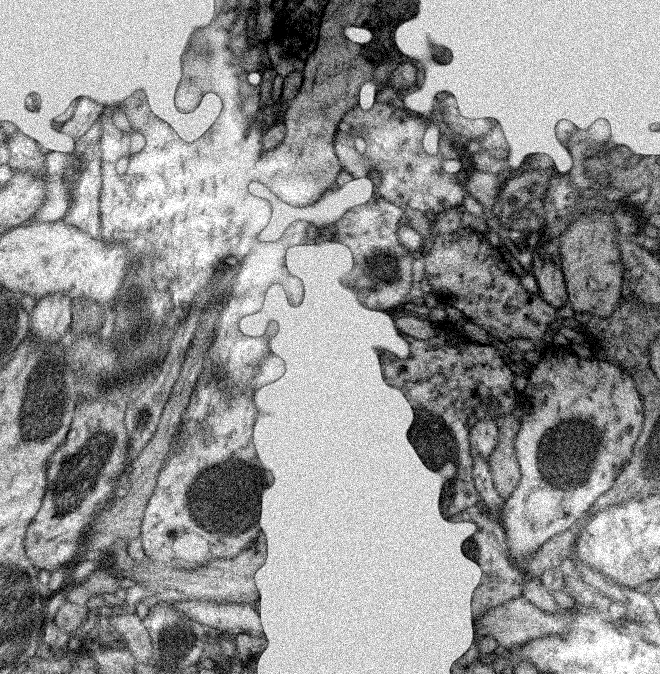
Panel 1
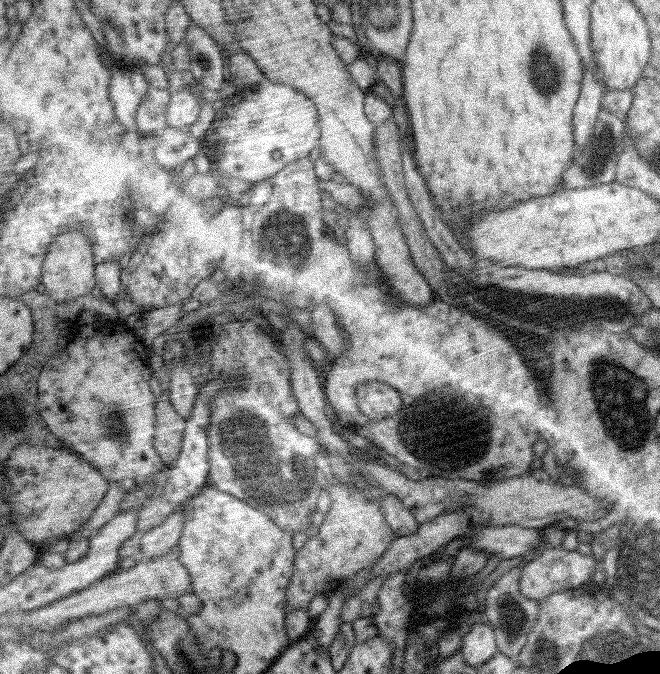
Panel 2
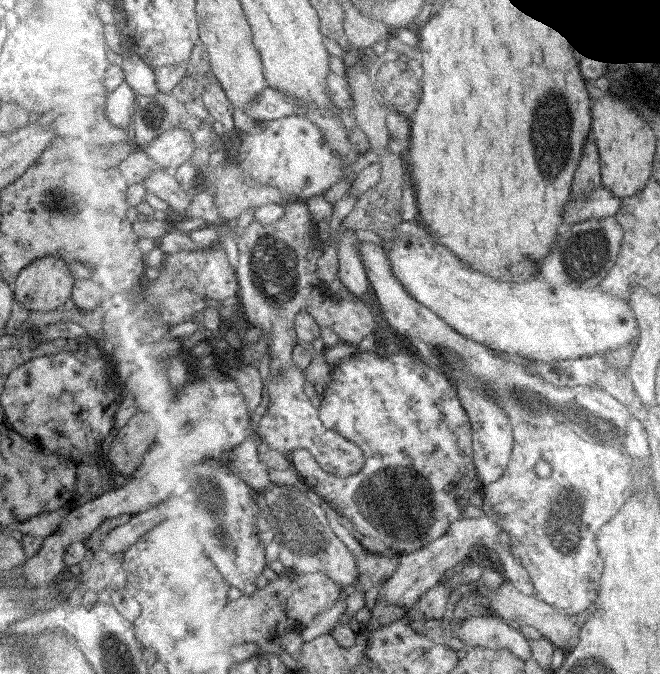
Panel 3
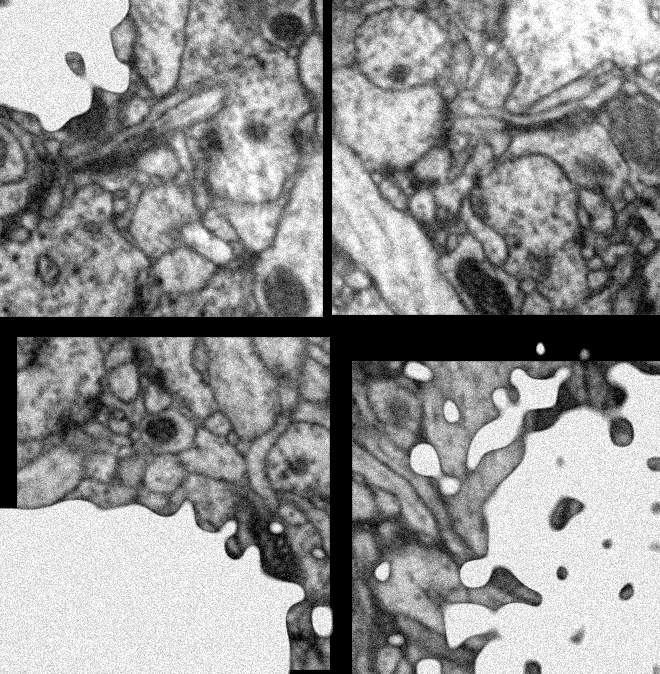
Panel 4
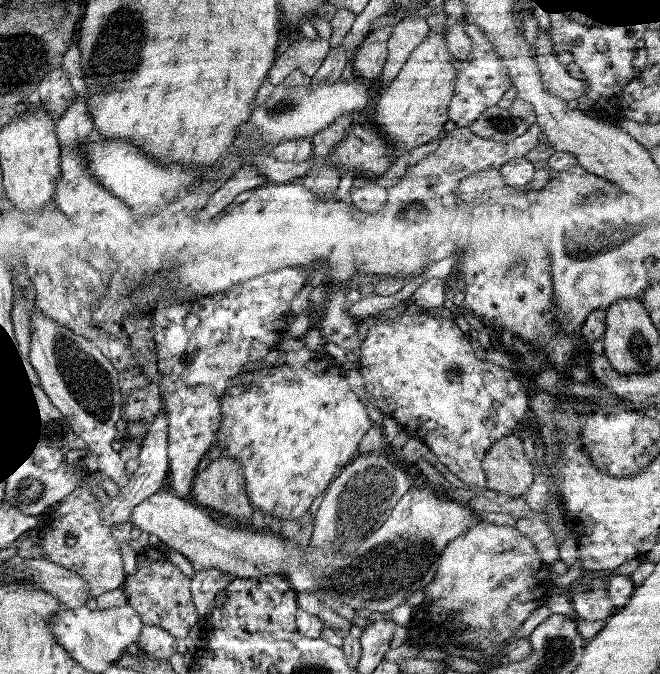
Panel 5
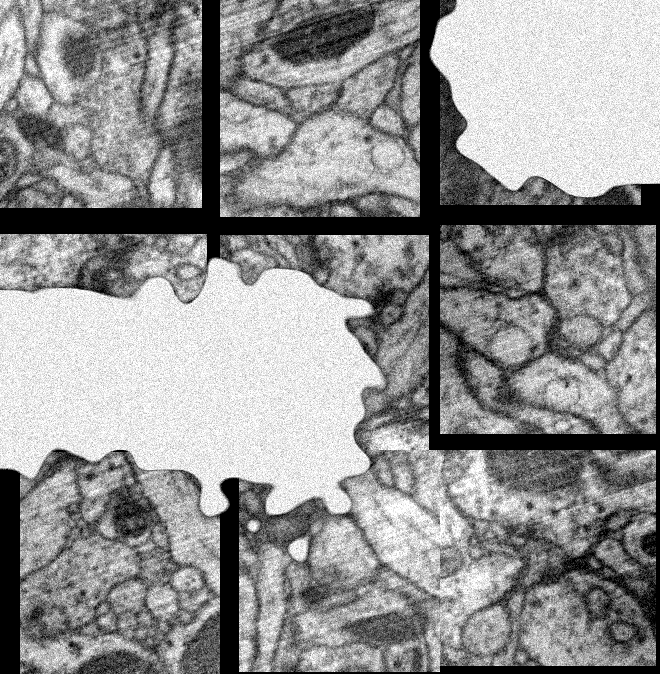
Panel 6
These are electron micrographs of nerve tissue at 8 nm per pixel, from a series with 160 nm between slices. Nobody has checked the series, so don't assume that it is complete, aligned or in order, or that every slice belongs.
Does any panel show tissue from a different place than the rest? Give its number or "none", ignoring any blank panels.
none

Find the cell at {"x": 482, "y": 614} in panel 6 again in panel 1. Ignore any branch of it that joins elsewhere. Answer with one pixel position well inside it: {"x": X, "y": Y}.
{"x": 505, "y": 470}

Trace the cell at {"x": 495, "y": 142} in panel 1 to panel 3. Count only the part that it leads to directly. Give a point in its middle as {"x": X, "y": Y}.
{"x": 154, "y": 115}

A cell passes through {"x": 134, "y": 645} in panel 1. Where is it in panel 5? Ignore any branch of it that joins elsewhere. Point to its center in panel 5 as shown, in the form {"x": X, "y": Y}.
{"x": 155, "y": 643}

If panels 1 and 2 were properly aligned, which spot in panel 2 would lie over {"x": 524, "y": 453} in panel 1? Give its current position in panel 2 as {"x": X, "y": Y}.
{"x": 150, "y": 425}

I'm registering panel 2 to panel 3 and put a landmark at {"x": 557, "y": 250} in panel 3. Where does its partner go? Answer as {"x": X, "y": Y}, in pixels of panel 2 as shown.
{"x": 560, "y": 158}

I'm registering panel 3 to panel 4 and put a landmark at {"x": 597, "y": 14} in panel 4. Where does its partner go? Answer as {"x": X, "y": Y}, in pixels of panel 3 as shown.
{"x": 256, "y": 394}

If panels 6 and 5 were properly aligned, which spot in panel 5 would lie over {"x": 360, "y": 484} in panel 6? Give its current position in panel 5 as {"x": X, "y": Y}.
{"x": 52, "y": 108}

